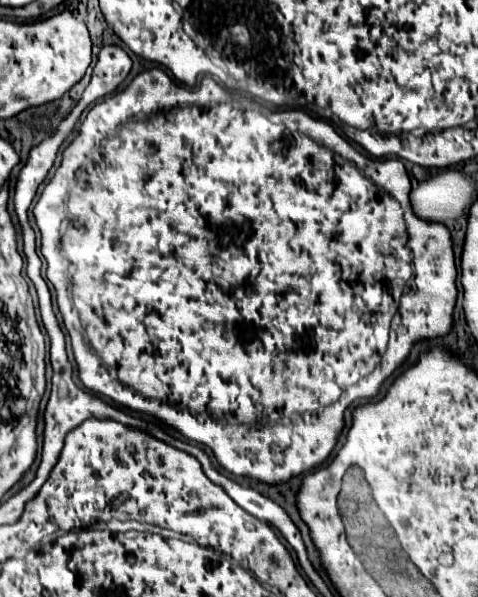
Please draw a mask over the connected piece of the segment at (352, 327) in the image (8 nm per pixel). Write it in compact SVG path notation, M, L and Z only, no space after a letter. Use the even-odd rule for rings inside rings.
M153 68L153 70L145 70L141 74L137 74L131 84L113 94L111 98L105 98L103 102L97 102L95 106L89 108L83 124L79 126L79 132L77 136L73 138L73 142L63 150L63 162L61 166L57 168L55 176L51 178L51 182L43 188L41 192L41 198L39 202L35 204L33 208L33 216L35 216L35 224L41 232L41 254L45 256L47 260L47 278L49 282L53 284L55 292L57 292L57 306L63 314L63 324L71 336L71 346L73 346L73 356L75 356L75 362L77 362L77 370L79 370L79 380L83 382L83 386L87 390L91 390L93 394L99 394L99 396L107 396L111 398L115 404L119 406L125 406L133 412L143 412L143 414L149 414L149 416L155 416L157 420L161 420L163 424L175 428L179 434L183 434L185 438L193 440L193 442L199 442L199 444L205 444L207 448L211 448L215 460L231 474L235 476L249 476L249 478L255 478L263 484L269 484L269 486L277 486L277 484L283 484L283 482L289 482L293 476L299 476L311 468L317 468L321 466L331 450L335 448L337 444L337 438L345 426L345 410L353 403L363 400L371 399L377 392L379 392L379 386L407 360L411 348L415 342L423 342L423 340L435 340L435 332L439 332L439 338L441 336L447 336L451 330L453 330L453 308L455 308L455 300L457 300L457 288L455 288L455 276L457 276L457 270L455 270L455 262L453 262L453 244L451 244L451 234L449 234L449 228L445 224L439 224L439 222L431 222L431 220L423 220L419 216L415 216L415 212L411 210L411 200L409 200L409 192L411 192L411 180L405 172L405 166L401 160L397 158L387 158L387 160L369 160L367 156L363 156L357 148L353 148L347 140L343 140L331 124L323 122L321 118L313 118L309 116L307 112L303 110L269 110L261 104L257 104L253 98L244 96L243 90L237 92L229 92L225 90L223 86L219 86L217 82L205 78L201 82L199 88L191 90L187 86L181 86L177 84L175 80L171 80L163 70L159 68ZM145 116L151 116L151 122L145 120ZM407 208L409 208L409 232L407 232L407 222L405 222L405 214L407 214ZM401 210L401 218L395 218L393 214ZM337 402L337 410L335 412L327 412L327 410L321 410L321 408L327 408L331 404Z

